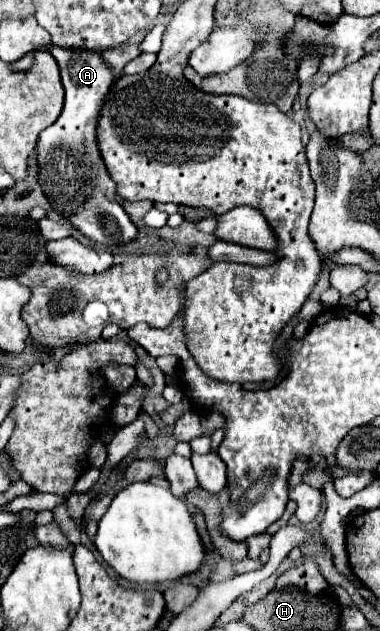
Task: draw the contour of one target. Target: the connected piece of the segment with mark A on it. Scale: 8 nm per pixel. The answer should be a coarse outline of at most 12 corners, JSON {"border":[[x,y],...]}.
{"border":[[51,45],[65,107],[39,135],[39,185],[85,237],[127,243],[97,145],[119,75]]}

